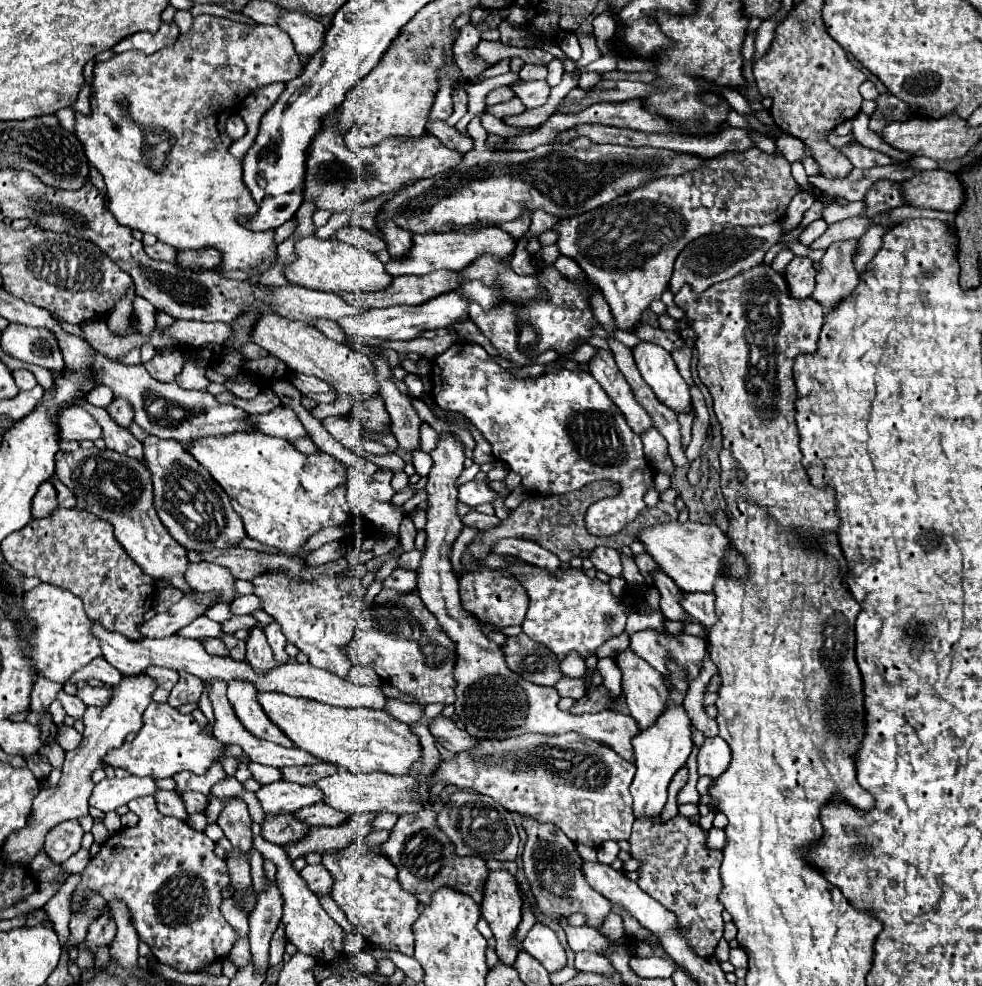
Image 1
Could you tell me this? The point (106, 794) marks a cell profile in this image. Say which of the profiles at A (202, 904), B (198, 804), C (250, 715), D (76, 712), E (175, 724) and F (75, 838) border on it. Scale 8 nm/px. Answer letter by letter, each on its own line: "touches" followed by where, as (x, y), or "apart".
A: touches (139, 796)
B: apart
C: apart
D: apart
E: touches (143, 776)
F: apart

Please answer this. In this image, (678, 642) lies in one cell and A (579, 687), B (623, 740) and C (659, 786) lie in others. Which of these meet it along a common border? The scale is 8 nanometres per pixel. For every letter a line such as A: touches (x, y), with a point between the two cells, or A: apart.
A: apart
B: apart
C: touches (678, 664)

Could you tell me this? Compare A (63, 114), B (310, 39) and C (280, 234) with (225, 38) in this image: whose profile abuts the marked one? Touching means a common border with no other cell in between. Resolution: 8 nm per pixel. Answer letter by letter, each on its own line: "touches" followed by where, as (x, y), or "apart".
A: touches (73, 122)
B: touches (289, 37)
C: touches (273, 238)

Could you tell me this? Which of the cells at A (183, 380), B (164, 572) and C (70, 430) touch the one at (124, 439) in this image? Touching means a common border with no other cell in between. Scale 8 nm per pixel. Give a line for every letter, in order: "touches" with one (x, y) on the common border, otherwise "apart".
A: apart
B: touches (124, 454)
C: touches (93, 417)

